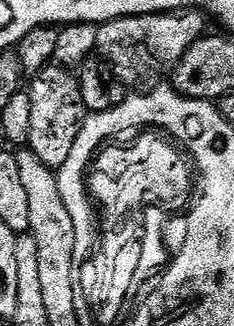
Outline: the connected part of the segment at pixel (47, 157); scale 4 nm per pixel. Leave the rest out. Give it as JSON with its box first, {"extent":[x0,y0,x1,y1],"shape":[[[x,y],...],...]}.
{"extent":[27,73,86,169],"shape":[[[60,73],[57,79],[36,77],[31,80],[32,87],[27,88],[30,97],[30,137],[27,146],[51,169],[63,169],[70,157],[70,149],[74,149],[74,141],[78,141],[78,133],[86,118],[86,108],[82,101],[79,78],[68,73]]]}

